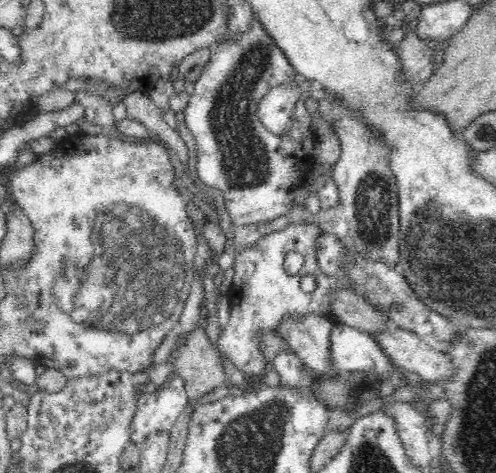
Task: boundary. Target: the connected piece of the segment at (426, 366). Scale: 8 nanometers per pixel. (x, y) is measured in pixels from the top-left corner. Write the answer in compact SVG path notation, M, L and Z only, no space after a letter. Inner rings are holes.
M390 325L382 333L371 335L400 370L418 373L422 380L429 383L454 375L452 358L440 352L440 347L432 348L410 330Z

